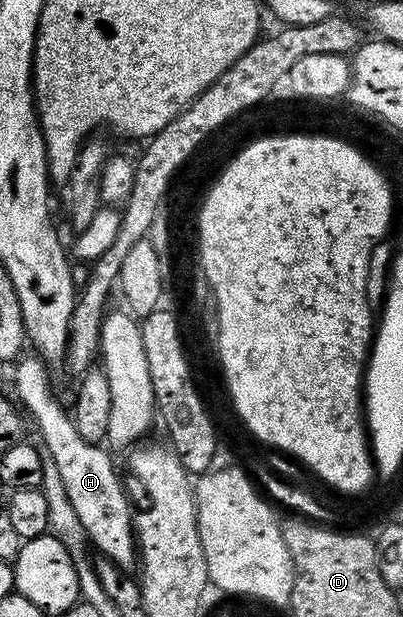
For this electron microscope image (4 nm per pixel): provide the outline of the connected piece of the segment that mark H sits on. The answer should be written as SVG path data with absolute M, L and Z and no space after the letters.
M31 387L31 399L17 395L18 402L31 415L49 453L48 458L57 465L64 482L65 493L77 512L83 531L90 544L101 551L104 558L124 569L137 561L137 544L134 535L133 507L126 488L118 479L110 455L100 444L84 440L76 429L74 418L63 409L55 397L53 387Z

